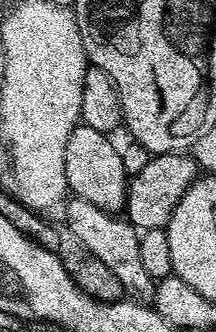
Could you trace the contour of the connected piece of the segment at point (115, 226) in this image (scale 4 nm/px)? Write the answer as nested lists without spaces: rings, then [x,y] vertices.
[[[73,197],[64,206],[64,209],[64,224],[78,236],[79,242],[86,245],[87,251],[95,259],[99,259],[119,279],[124,292],[132,300],[142,303],[152,302],[155,282],[151,275],[147,275],[139,255],[138,230],[134,229],[124,216],[103,211],[99,207],[95,207],[95,203],[87,203],[87,199],[82,197]]]

